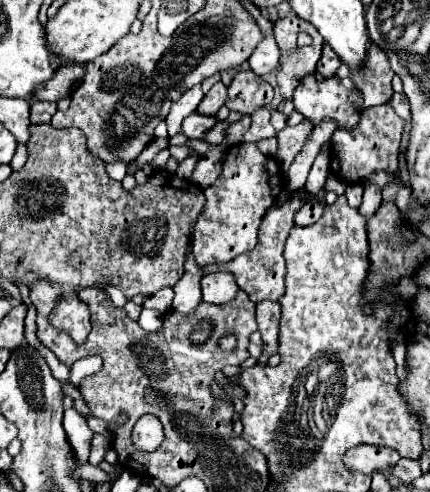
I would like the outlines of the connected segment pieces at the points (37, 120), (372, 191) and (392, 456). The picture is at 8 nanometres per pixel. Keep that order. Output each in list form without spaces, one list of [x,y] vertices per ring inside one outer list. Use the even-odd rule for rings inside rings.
[[[41,102],[41,104],[31,104],[31,124],[43,124],[49,122],[51,116],[55,114],[57,104],[55,102]]]
[[[367,184],[365,192],[363,192],[363,202],[357,210],[369,220],[369,218],[373,218],[373,212],[377,212],[379,204],[381,204],[381,188],[377,188],[373,184]]]
[[[359,444],[357,448],[349,448],[349,452],[345,452],[345,466],[353,472],[371,474],[373,470],[387,470],[387,466],[399,462],[399,458],[399,452],[381,446]]]

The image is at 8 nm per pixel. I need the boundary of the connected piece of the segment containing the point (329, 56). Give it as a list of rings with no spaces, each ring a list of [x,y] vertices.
[[[323,44],[323,56],[321,56],[319,64],[317,64],[317,72],[323,78],[333,78],[339,66],[341,66],[339,56],[333,52],[333,48],[329,48],[329,44]]]

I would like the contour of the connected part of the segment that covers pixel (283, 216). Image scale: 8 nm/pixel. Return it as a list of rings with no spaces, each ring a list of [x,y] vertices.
[[[299,188],[295,192],[289,192],[289,198],[281,204],[281,206],[271,206],[267,210],[267,214],[261,220],[259,226],[259,242],[251,252],[245,252],[237,258],[233,258],[227,264],[211,264],[205,266],[205,274],[209,272],[217,272],[217,270],[225,270],[225,272],[233,272],[237,278],[237,284],[241,290],[245,290],[249,294],[249,298],[253,302],[263,302],[263,300],[279,300],[285,294],[285,260],[283,260],[283,246],[287,240],[287,234],[293,226],[293,216],[295,212],[305,204],[305,190]]]

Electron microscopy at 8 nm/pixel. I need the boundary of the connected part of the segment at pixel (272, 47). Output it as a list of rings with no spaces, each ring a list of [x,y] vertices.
[[[265,36],[265,40],[259,42],[259,46],[253,50],[253,54],[249,58],[249,64],[257,76],[265,76],[277,68],[279,48],[277,48],[277,42],[273,36]]]

